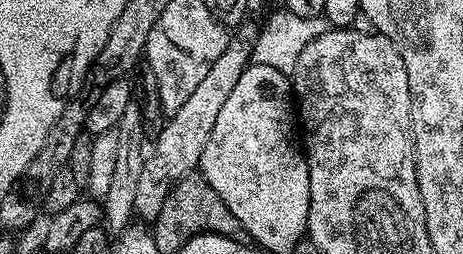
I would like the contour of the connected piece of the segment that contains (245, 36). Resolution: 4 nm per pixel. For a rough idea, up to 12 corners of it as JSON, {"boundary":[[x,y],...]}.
{"boundary":[[242,24],[179,111],[168,114],[135,191],[153,222],[200,166],[215,119],[253,60]]}

